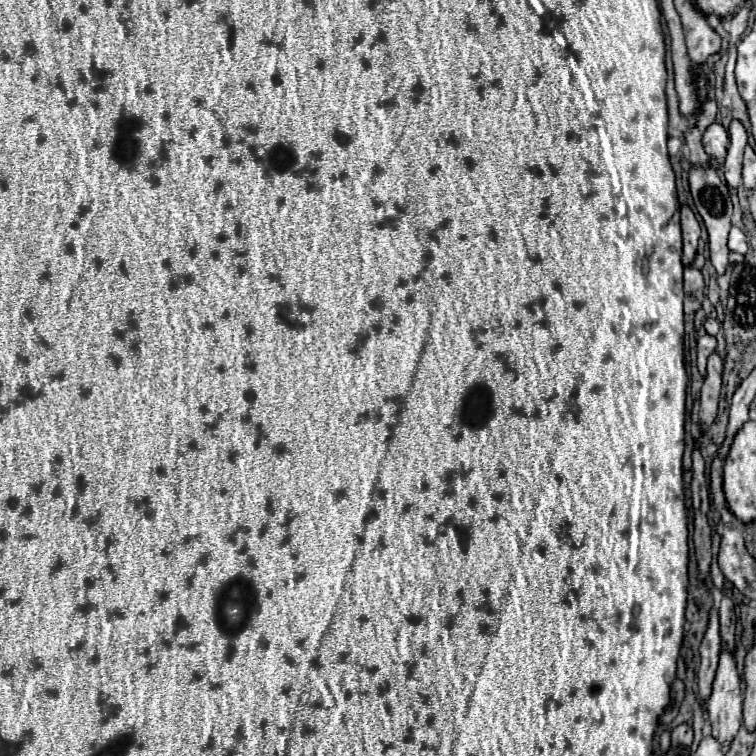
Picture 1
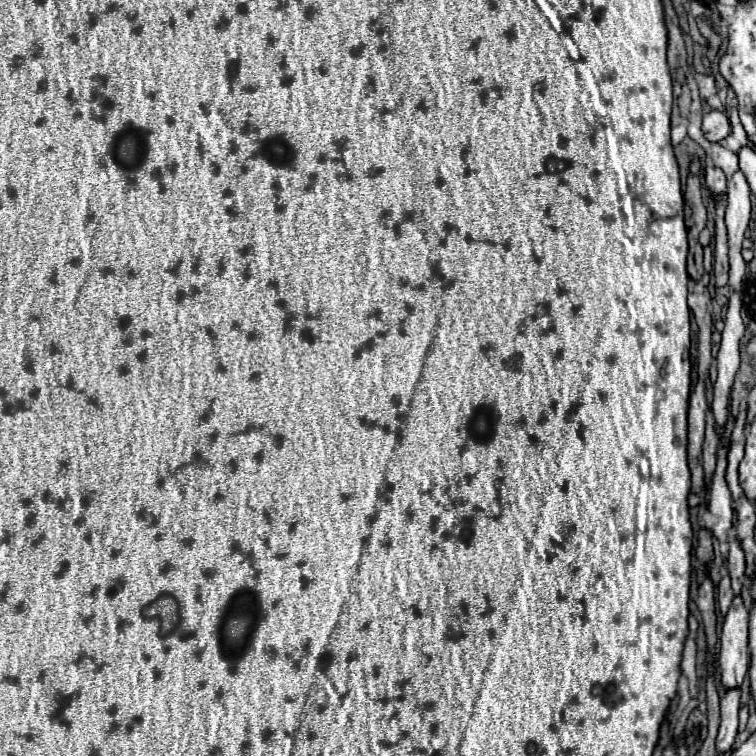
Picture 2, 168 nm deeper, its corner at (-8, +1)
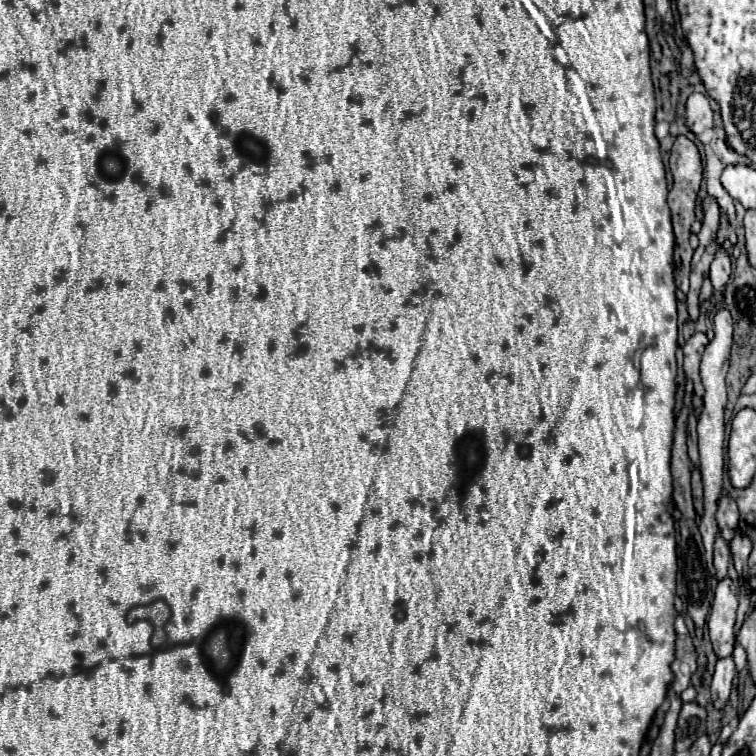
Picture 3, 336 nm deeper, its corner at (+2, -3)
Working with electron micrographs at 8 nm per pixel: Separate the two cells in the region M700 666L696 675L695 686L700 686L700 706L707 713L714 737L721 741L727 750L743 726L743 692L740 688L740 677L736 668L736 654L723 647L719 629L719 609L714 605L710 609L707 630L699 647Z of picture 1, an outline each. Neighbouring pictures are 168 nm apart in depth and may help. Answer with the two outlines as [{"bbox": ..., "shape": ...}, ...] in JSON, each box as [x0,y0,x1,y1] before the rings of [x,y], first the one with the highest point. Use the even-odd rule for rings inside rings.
[{"bbox":[695,605,722,706],"shape":[[[714,605],[710,609],[707,630],[699,647],[700,666],[696,675],[695,686],[700,686],[700,706],[706,705],[707,697],[710,697],[711,684],[719,662],[719,654],[722,637],[719,629],[719,609]]]},{"bbox":[703,647,743,750],"shape":[[[721,647],[710,697],[703,706],[713,735],[725,750],[743,726],[743,692],[736,666],[734,651]]]}]

